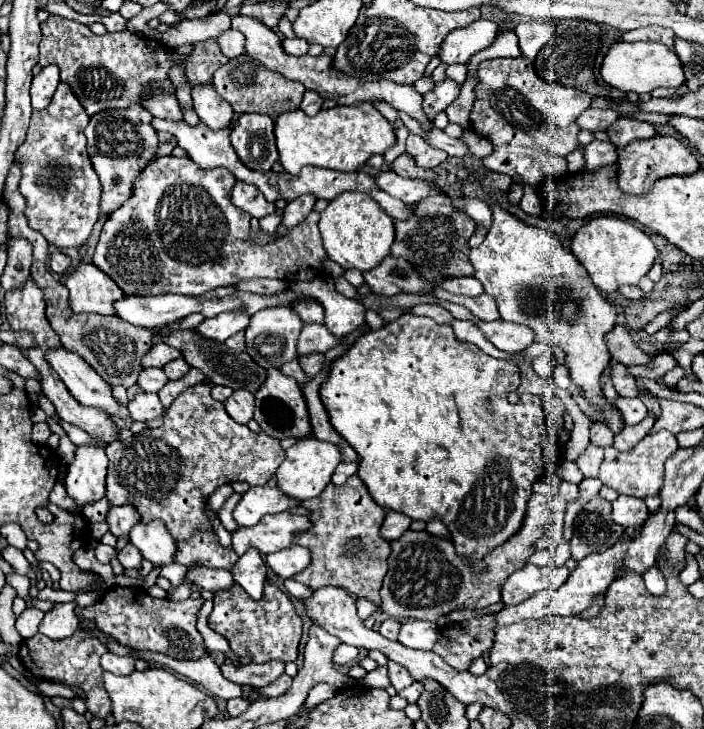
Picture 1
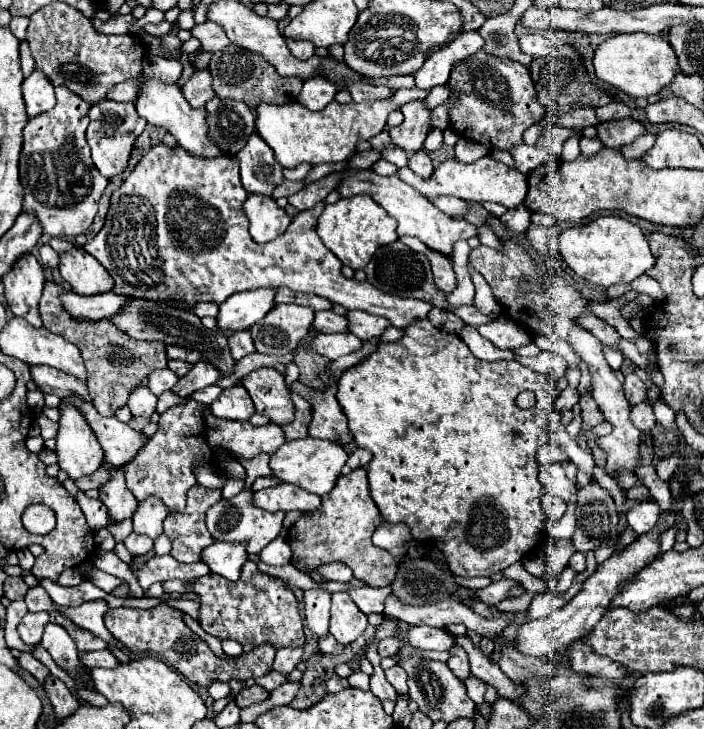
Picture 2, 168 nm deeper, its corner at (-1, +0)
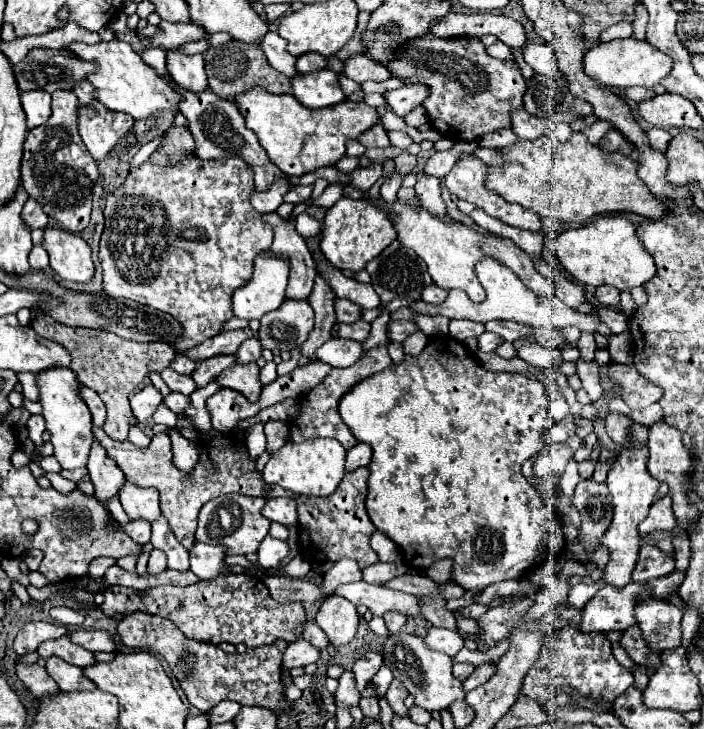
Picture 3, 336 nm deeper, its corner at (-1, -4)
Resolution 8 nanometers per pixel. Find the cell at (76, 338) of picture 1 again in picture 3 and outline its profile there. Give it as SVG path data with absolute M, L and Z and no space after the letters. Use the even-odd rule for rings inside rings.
M39 312L33 318L31 328L39 336L49 338L53 342L59 342L69 350L69 354L73 358L71 370L77 374L77 380L81 384L89 386L91 390L95 390L107 406L107 418L105 418L103 430L113 440L127 440L129 420L131 420L129 394L135 392L137 388L141 388L143 380L151 372L163 372L171 364L171 360L175 358L175 350L167 342L139 344L139 342L123 340L111 332L97 334L97 330L91 330L91 328L71 328L71 326L59 324L57 320L49 318L45 312Z

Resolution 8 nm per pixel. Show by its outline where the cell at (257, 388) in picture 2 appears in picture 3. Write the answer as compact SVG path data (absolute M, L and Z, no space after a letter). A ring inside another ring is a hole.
M255 362L251 364L233 364L227 368L221 376L217 376L219 384L225 384L225 388L233 388L241 392L249 402L257 402L263 390L263 384L259 380L259 366Z

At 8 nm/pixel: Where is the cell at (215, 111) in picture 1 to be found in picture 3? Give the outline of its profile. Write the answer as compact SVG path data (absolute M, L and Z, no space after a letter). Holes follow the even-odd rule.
M169 50L169 54L167 54L167 70L169 70L171 78L185 90L203 92L203 90L209 88L203 54L183 56L183 54L175 52L175 50Z

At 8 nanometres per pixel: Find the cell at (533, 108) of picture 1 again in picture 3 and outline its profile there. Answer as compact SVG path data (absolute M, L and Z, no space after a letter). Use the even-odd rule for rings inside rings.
M417 38L409 40L405 48L401 48L399 56L387 64L391 76L403 78L407 84L415 82L425 82L431 88L429 98L423 102L431 124L435 130L439 130L445 138L451 138L455 142L465 140L481 140L485 134L501 130L501 128L511 128L511 116L509 112L521 110L523 108L523 94L525 94L525 78L519 72L519 66L515 62L505 62L489 56L485 52L485 46L477 38Z

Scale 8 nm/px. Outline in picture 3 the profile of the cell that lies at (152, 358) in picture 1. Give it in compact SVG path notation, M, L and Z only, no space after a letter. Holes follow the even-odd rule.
M249 328L219 332L217 336L213 336L213 340L205 340L197 348L191 348L189 352L183 352L183 356L187 356L189 360L199 364L199 362L203 362L207 358L213 358L213 356L219 356L219 354L235 354L237 348L241 346L241 342L251 338L251 336L253 336L253 332Z

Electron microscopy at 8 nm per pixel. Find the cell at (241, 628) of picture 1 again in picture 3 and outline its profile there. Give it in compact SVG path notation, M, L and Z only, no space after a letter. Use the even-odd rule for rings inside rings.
M249 572L221 576L217 580L199 580L185 588L179 586L147 588L143 598L139 598L137 590L133 588L111 586L105 592L105 602L101 604L101 608L107 616L129 614L139 610L159 614L175 622L177 628L193 640L209 644L221 644L221 642L245 644L249 648L273 644L277 640L285 640L287 644L297 642L301 638L301 624L305 624L305 610L301 608L301 602L279 604L269 594L265 582L261 582L257 576Z

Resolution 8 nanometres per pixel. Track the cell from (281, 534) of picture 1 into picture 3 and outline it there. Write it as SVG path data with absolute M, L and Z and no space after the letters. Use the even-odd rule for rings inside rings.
M225 494L209 500L199 514L199 526L195 538L205 544L221 544L231 554L255 554L261 540L269 534L271 520L261 514L265 506L265 498L259 496L243 496L243 494Z

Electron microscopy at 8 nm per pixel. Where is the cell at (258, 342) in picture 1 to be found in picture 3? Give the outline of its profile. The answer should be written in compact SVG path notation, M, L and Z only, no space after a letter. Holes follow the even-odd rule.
M285 300L277 310L261 318L257 338L271 352L291 352L307 340L313 328L313 310L305 300Z

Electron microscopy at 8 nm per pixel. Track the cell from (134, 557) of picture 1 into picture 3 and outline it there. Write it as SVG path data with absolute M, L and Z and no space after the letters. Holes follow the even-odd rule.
M131 520L129 524L123 526L123 530L137 542L137 544L147 544L151 538L151 526L145 520Z

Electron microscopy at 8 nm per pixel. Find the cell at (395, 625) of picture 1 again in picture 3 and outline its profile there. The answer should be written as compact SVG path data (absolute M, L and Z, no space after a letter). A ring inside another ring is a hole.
M367 652L363 658L359 658L353 666L355 672L355 680L357 680L357 688L363 690L365 684L375 676L375 672L379 670L379 666L383 664L383 656L379 652Z

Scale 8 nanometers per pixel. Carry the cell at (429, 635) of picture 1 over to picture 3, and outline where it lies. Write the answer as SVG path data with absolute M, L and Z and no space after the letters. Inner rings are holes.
M429 628L427 636L423 638L427 648L445 652L449 656L455 656L461 648L463 648L463 636L459 632L453 630L445 630L445 628Z

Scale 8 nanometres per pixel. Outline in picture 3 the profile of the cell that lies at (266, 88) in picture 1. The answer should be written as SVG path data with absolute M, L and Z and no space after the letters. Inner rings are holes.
M229 40L217 48L209 48L205 52L205 70L209 76L209 86L217 96L223 98L235 98L255 86L267 90L269 94L289 94L291 92L291 80L271 68L265 54L255 44L245 44L239 40Z

